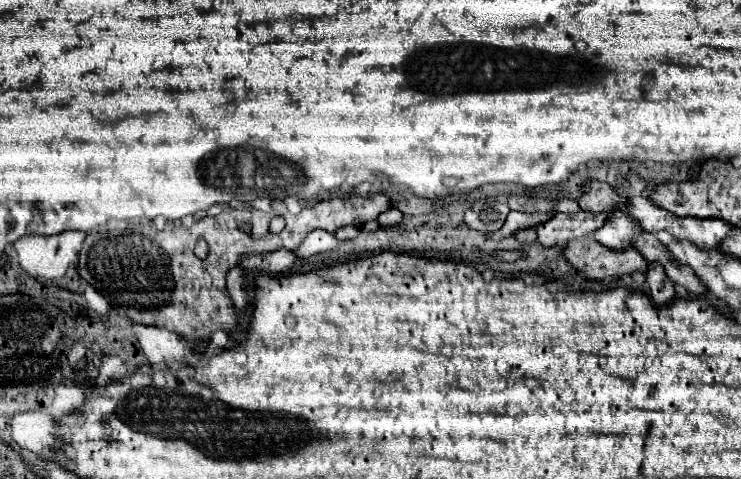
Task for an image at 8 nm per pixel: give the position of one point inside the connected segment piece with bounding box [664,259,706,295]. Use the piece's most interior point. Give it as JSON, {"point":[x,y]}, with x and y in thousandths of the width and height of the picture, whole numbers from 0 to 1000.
{"point":[916,570]}

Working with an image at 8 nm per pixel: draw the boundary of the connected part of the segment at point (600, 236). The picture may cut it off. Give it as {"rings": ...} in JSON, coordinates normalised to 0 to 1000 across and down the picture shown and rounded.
{"rings":[[[829,441],[826,449],[821,449],[818,466],[799,486],[799,495],[823,520],[848,520],[853,516],[850,499],[864,482],[864,470],[850,457],[850,449]]]}

